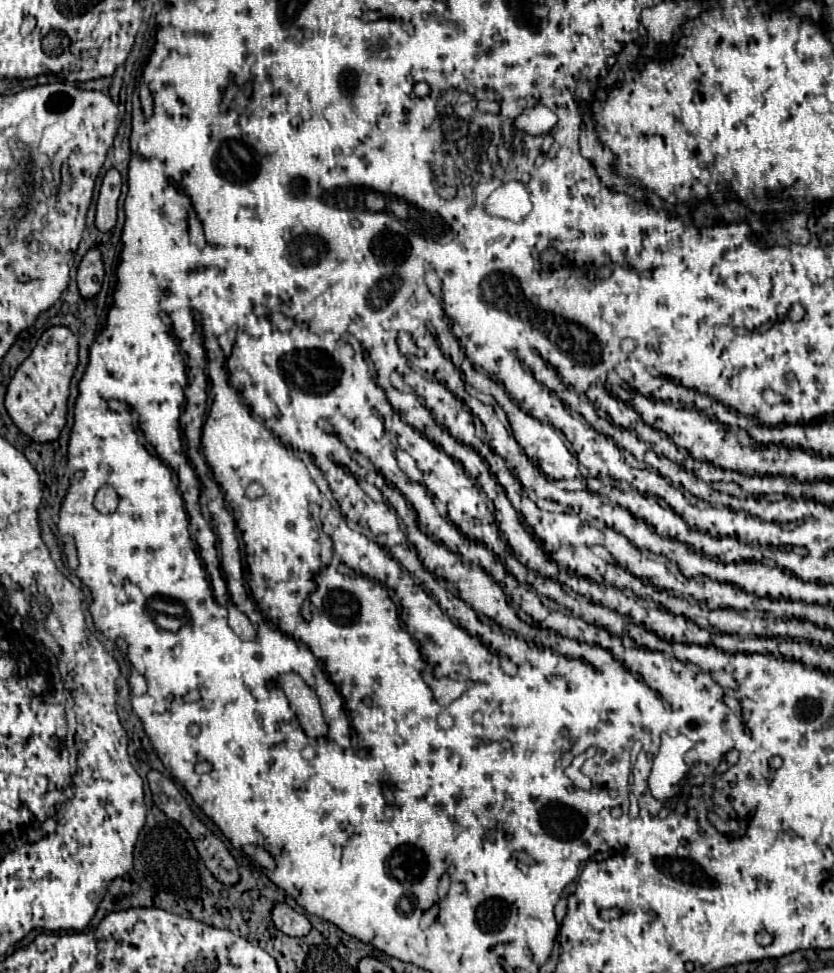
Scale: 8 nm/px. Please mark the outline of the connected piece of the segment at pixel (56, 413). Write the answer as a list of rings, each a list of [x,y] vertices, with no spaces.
[[[50,327],[40,337],[30,357],[14,373],[8,393],[6,411],[20,431],[24,431],[36,443],[56,441],[66,427],[70,381],[78,367],[78,341],[68,327]]]

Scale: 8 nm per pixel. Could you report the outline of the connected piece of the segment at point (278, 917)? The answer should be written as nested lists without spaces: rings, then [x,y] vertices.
[[[276,903],[274,905],[274,909],[272,909],[272,921],[274,921],[274,925],[282,933],[286,933],[290,937],[304,937],[312,929],[308,917],[302,915],[302,913],[296,913],[286,903]]]

